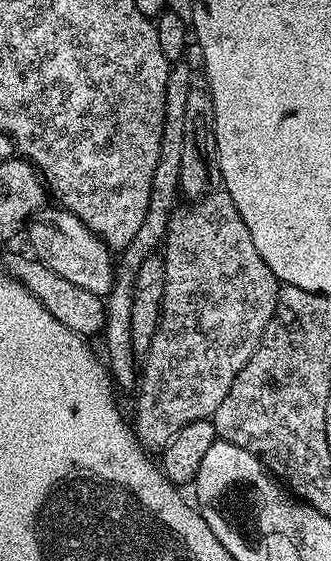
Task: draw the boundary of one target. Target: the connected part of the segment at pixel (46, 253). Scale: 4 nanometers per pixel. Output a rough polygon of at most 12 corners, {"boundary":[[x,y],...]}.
{"boundary":[[38,211],[32,254],[71,285],[108,296],[110,248],[70,211]]}

